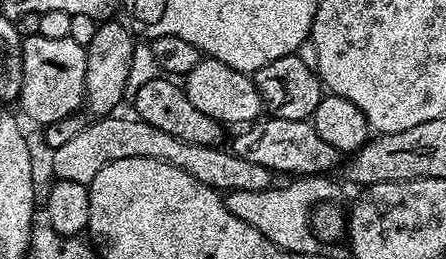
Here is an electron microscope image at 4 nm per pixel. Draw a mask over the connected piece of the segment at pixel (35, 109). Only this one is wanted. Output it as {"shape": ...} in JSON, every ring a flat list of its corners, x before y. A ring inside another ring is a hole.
{"shape":[[70,35,22,37,23,81,17,101,23,112,39,126,56,123,84,107,87,50]]}

